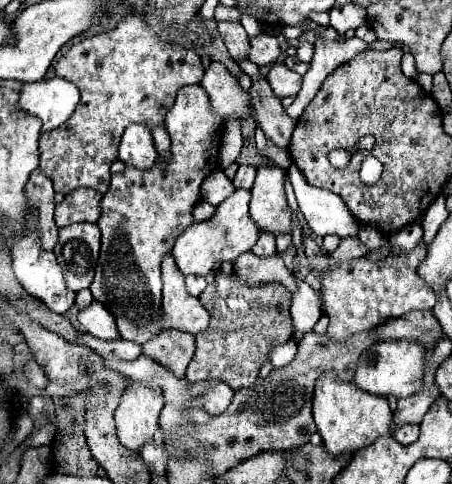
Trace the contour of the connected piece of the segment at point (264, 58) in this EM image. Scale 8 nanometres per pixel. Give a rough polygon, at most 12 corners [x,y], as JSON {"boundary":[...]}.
{"boundary":[[276,37],[250,39],[250,61],[270,67],[278,61]]}

